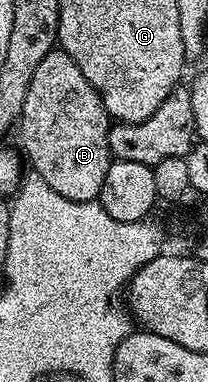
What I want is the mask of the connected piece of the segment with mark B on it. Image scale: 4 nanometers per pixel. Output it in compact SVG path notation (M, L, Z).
M55 49L40 61L36 73L32 73L32 81L28 85L28 93L24 97L24 109L20 120L22 127L22 151L29 170L34 171L60 197L68 197L68 201L80 201L81 203L95 202L104 185L104 173L108 173L112 156L110 154L110 129L112 120L110 114L104 109L101 97L92 89L88 77L80 73L80 65L68 57L68 53L61 49Z

